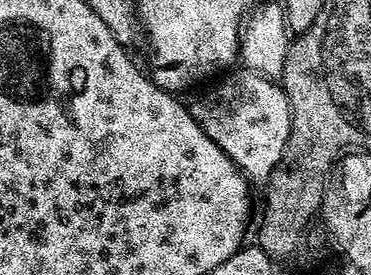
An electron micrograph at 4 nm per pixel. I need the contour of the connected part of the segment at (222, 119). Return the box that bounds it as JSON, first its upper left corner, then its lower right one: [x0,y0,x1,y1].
[188,66,290,182]

